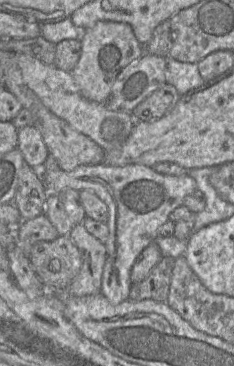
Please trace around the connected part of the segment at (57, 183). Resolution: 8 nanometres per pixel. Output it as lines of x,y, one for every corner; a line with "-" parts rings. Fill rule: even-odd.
107,164
81,165
70,172
64,172
59,168
58,172
45,174
43,182
48,194
58,195
62,190
71,188
77,190
88,190
97,195
108,207
109,217
108,240
106,242
107,257
103,269
101,294
112,304
118,305
128,300
132,282
130,273
140,253
159,237
160,227
169,220
170,213
182,206
186,196
197,191
196,181
188,174
164,175
154,171
151,167
142,164
125,166
111,166

